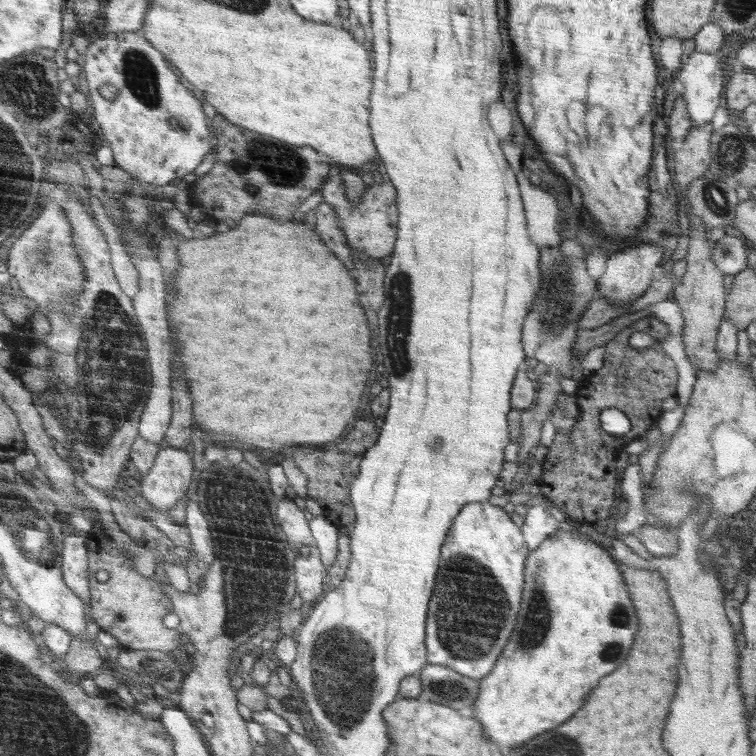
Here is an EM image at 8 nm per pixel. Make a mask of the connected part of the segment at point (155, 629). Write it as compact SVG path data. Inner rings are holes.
M108 534L89 537L88 546L91 556L91 591L92 616L101 629L107 630L120 639L126 650L161 650L170 654L180 644L180 634L164 626L164 616L172 612L173 601L166 595L164 588L170 586L168 574L162 565L157 565L154 576L146 578L137 572L132 565L134 553L118 545ZM106 570L110 575L107 582L100 582L96 574Z

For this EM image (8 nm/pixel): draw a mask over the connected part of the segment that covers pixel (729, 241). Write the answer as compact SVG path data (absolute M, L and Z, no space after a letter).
M724 235L714 244L714 263L723 272L738 274L747 268L748 255L746 255L746 243L737 237Z

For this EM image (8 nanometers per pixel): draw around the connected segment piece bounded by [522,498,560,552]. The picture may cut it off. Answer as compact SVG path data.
M543 498L542 502L530 506L527 510L522 531L527 541L527 547L532 552L540 546L543 540L546 540L549 535L555 534L558 530L560 522L556 521L546 509L551 505L547 498Z

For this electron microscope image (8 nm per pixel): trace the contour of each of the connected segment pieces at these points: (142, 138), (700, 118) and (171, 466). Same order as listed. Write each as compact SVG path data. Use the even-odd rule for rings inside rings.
M136 31L100 35L90 44L84 65L91 99L94 102L93 122L99 136L110 142L116 165L141 180L148 188L166 185L175 178L183 178L194 172L194 168L210 152L208 136L211 129L206 125L202 102L198 102L192 92L188 92L180 84L178 76L164 62L162 52L154 50L154 45L146 36L142 37ZM108 84L119 90L114 101L106 100L100 94L100 88Z
M695 50L690 56L685 57L684 64L674 76L684 85L681 96L686 101L692 126L704 126L711 122L720 96L724 90L724 76L720 62L708 62L712 58L706 50Z
M161 445L152 470L137 482L141 486L141 495L151 506L163 512L169 512L172 506L186 494L192 482L192 458L188 452Z

